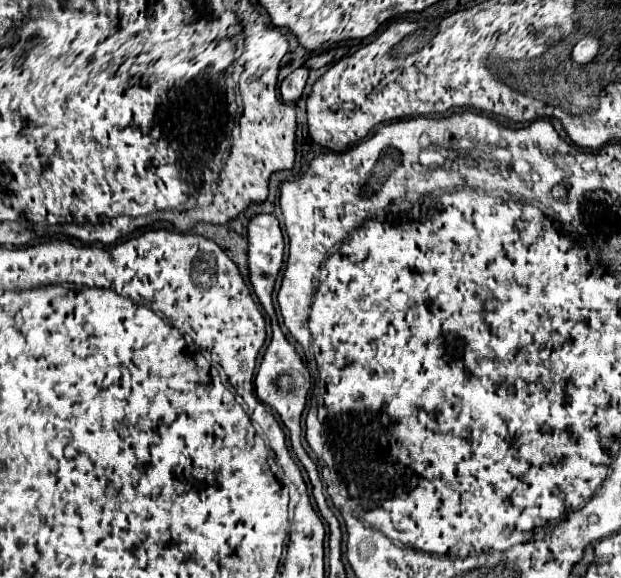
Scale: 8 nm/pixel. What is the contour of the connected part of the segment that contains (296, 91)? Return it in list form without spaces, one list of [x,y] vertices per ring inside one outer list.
[[[299,67],[295,69],[291,75],[287,75],[281,83],[281,97],[285,103],[293,103],[301,97],[303,93],[303,87],[307,83],[307,77],[309,77],[309,69],[307,67]]]

